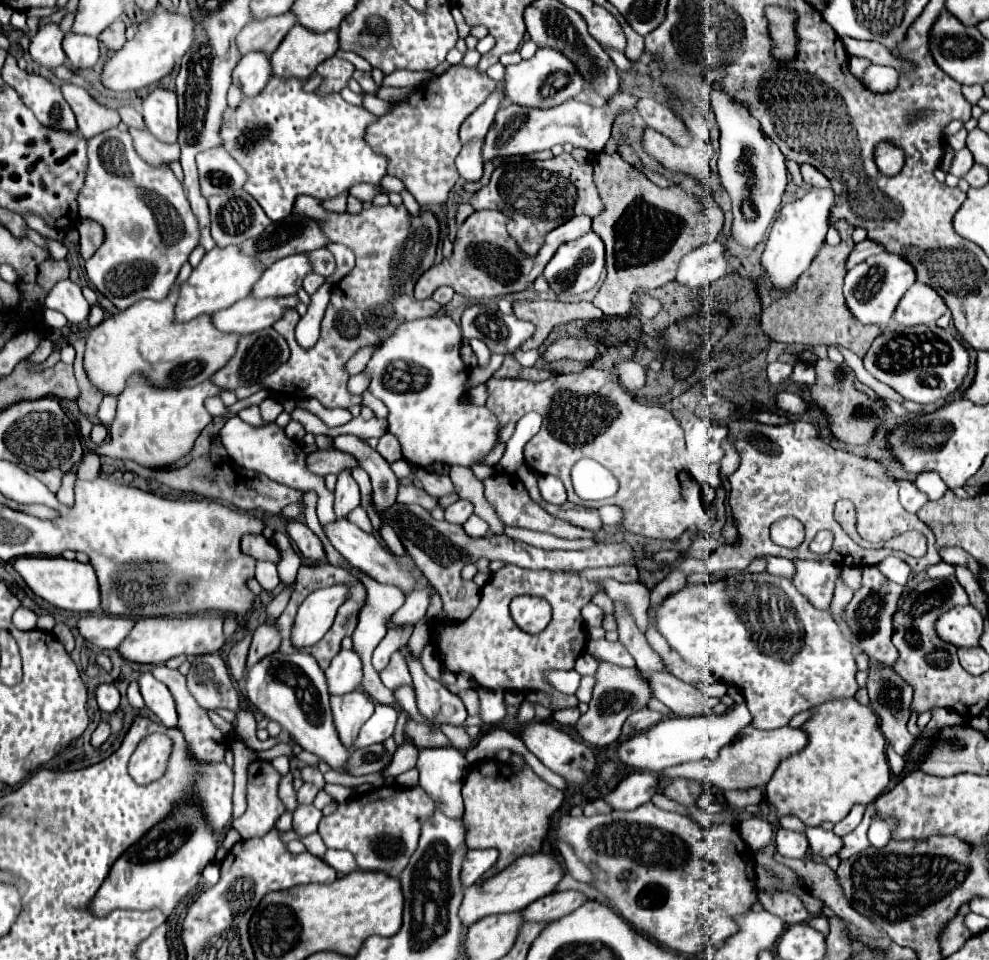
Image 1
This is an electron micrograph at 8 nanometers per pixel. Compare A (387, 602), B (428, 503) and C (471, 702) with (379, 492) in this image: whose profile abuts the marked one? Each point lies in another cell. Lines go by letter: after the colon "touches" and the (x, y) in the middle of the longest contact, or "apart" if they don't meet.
A: apart
B: touches (396, 493)
C: apart

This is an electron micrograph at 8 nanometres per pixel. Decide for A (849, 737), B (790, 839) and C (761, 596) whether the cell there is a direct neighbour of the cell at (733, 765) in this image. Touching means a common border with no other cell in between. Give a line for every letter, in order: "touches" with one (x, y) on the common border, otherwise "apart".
A: touches (789, 755)
B: apart
C: touches (767, 729)

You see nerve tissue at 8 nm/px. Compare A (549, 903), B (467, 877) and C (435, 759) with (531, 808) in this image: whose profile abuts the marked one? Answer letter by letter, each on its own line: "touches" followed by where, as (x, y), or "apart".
A: apart
B: touches (488, 848)
C: touches (461, 793)

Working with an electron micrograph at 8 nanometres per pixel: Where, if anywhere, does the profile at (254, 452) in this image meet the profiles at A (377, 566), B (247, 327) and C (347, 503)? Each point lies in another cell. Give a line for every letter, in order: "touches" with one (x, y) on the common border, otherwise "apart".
A: touches (330, 523)
B: apart
C: touches (333, 504)

